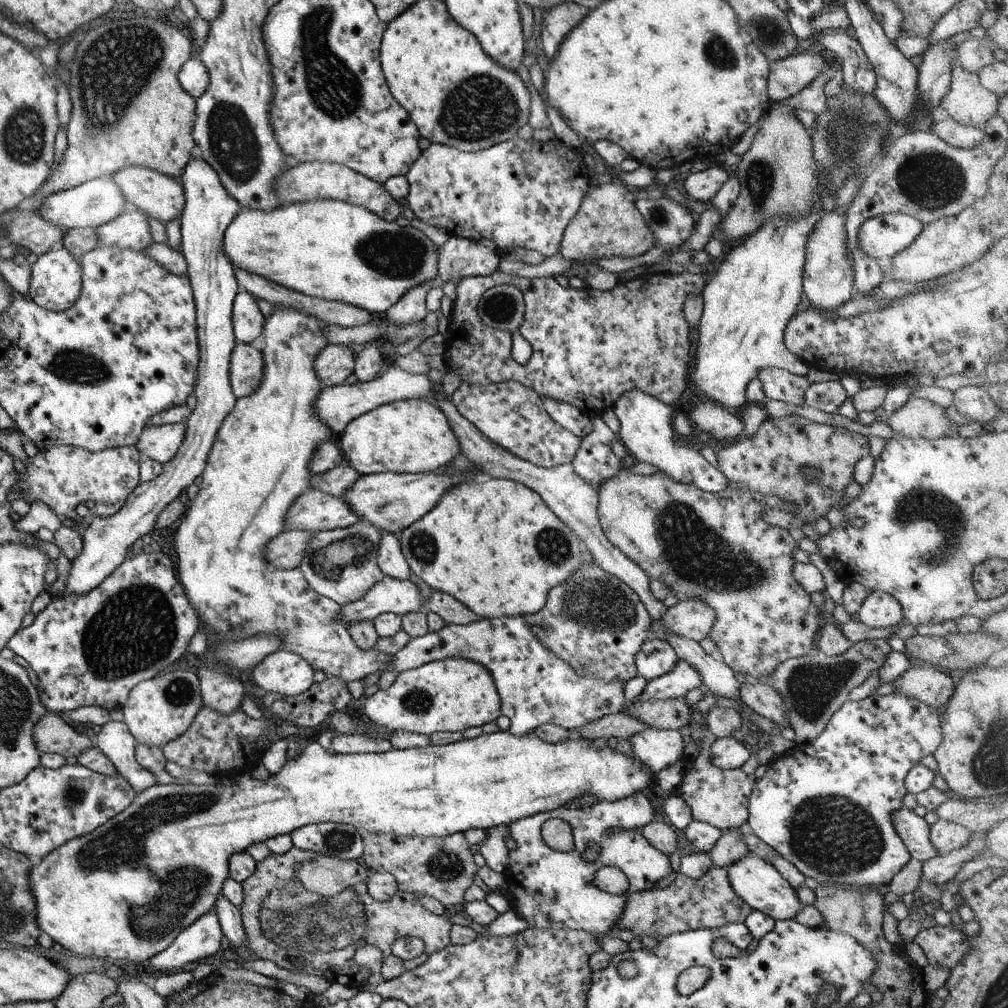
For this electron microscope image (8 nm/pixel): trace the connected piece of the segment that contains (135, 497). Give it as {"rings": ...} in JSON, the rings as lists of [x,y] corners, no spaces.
{"rings":[[[192,157],[186,162],[178,175],[182,186],[184,203],[180,212],[180,246],[179,251],[183,255],[186,264],[185,276],[189,279],[192,297],[195,303],[196,335],[198,342],[198,365],[196,368],[196,379],[193,387],[196,403],[189,416],[184,420],[185,432],[178,451],[162,464],[161,472],[150,481],[139,482],[119,510],[108,517],[91,516],[80,523],[82,535],[82,549],[80,553],[70,562],[69,574],[62,593],[53,597],[60,597],[65,593],[82,595],[95,588],[112,570],[115,570],[123,561],[130,550],[131,544],[143,534],[150,534],[154,529],[158,514],[172,501],[182,498],[187,486],[199,476],[204,469],[207,455],[215,440],[217,431],[223,419],[234,407],[236,396],[232,393],[228,379],[228,366],[230,363],[230,352],[235,346],[232,329],[231,315],[234,296],[241,289],[234,277],[231,264],[222,251],[222,236],[226,226],[231,219],[240,211],[239,203],[224,190],[217,173],[201,157]]]}

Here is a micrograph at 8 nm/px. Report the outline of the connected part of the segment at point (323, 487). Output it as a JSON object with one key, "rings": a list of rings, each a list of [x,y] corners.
{"rings":[[[342,462],[324,473],[318,475],[312,473],[309,477],[309,488],[340,498],[345,490],[351,489],[353,482],[357,480],[359,475],[355,469]]]}

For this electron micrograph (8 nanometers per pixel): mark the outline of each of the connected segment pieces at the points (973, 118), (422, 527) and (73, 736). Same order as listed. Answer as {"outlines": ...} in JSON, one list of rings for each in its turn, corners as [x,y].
{"outlines":[[[[954,65],[950,72],[947,92],[941,97],[938,110],[959,124],[984,128],[984,124],[997,114],[999,97],[981,86],[976,73]]],[[[475,478],[463,481],[455,485],[453,489],[447,489],[438,498],[438,501],[421,518],[412,522],[407,528],[399,532],[400,551],[407,561],[410,571],[420,578],[433,591],[439,591],[455,598],[469,611],[483,618],[493,618],[493,616],[521,616],[525,613],[537,612],[545,602],[547,591],[556,584],[566,581],[571,573],[581,568],[582,560],[580,554],[585,550],[585,545],[581,542],[568,526],[565,526],[554,512],[541,500],[541,497],[530,488],[511,479],[496,478]]],[[[43,713],[30,730],[34,745],[41,753],[55,753],[65,758],[75,758],[82,750],[91,747],[89,738],[78,734],[60,717]]]]}

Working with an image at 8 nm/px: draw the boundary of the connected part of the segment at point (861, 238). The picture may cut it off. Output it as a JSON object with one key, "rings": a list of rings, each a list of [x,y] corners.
{"rings":[[[903,213],[877,215],[857,229],[859,250],[869,258],[891,258],[909,246],[922,231],[921,223]]]}

